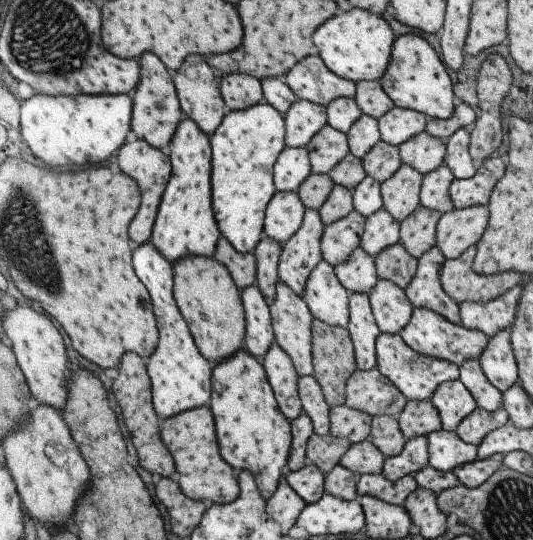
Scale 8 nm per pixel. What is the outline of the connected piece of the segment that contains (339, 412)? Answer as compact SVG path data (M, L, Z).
M346 404L330 408L330 433L349 439L351 444L371 437L372 417Z

